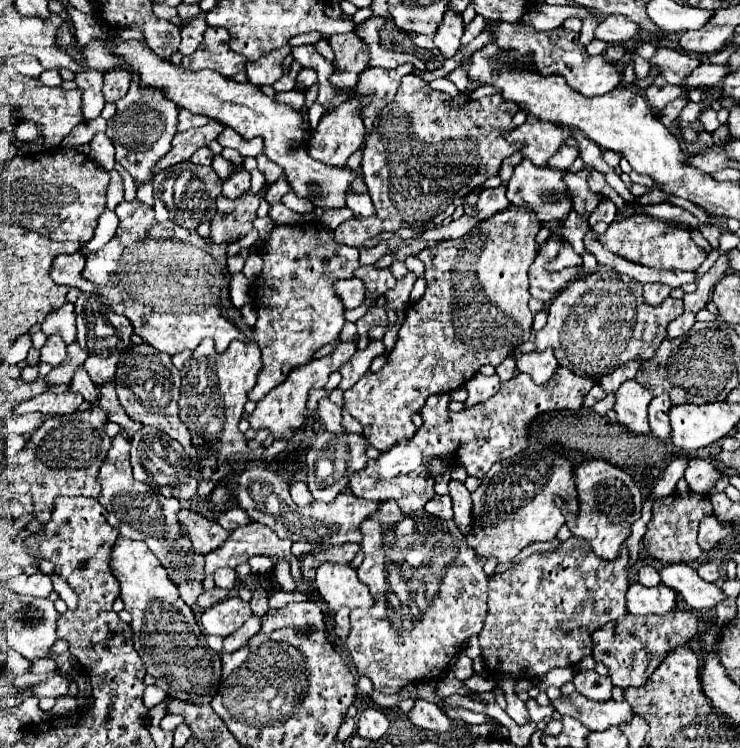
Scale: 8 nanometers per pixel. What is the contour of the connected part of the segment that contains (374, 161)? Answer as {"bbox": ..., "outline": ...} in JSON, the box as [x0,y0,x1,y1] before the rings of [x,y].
{"bbox":[335,74,517,248],"outline":[[[407,74],[401,80],[395,100],[381,110],[363,148],[361,172],[377,212],[371,218],[353,216],[339,224],[335,242],[363,248],[365,240],[381,232],[393,234],[401,226],[427,230],[427,224],[455,198],[497,176],[503,158],[517,152],[517,146],[501,138],[501,130],[513,128],[515,102],[505,102],[499,94],[493,94],[471,100],[461,110],[451,110],[443,104],[445,98],[447,94],[431,90],[419,76]]]}

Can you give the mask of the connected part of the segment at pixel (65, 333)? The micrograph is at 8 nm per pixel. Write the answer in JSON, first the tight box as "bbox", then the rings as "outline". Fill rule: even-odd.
{"bbox":[41,302,75,344],"outline":[[[65,302],[61,308],[55,308],[47,314],[43,326],[41,326],[41,332],[45,336],[61,336],[65,340],[65,344],[71,344],[75,342],[75,304],[71,302]]]}

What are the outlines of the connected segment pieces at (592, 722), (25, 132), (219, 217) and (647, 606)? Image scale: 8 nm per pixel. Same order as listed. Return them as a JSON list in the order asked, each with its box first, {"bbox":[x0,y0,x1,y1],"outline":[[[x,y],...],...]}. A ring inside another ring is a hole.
[{"bbox":[553,692,635,732],"outline":[[[577,692],[569,696],[561,696],[559,700],[553,700],[553,706],[561,716],[577,718],[581,724],[585,724],[593,732],[607,730],[609,726],[627,724],[635,716],[633,708],[625,700],[623,702],[617,702],[617,700],[593,702]]]},{"bbox":[15,120,41,142],"outline":[[[27,120],[27,122],[17,124],[15,136],[17,136],[19,142],[33,142],[33,140],[37,140],[41,136],[41,130],[39,130],[39,126],[35,122]]]},{"bbox":[211,184,267,244],"outline":[[[267,184],[259,192],[247,190],[239,198],[231,200],[223,194],[217,198],[217,214],[211,220],[211,240],[215,244],[239,240],[253,230],[253,220],[257,218],[257,208],[261,194],[267,190]]]},{"bbox":[627,582,677,614],"outline":[[[633,582],[627,590],[627,610],[631,614],[665,614],[665,612],[673,610],[673,606],[677,606],[677,594],[663,584],[647,588],[641,582]]]}]

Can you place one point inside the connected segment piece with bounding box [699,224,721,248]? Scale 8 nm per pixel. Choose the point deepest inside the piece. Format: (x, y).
(712, 234)

